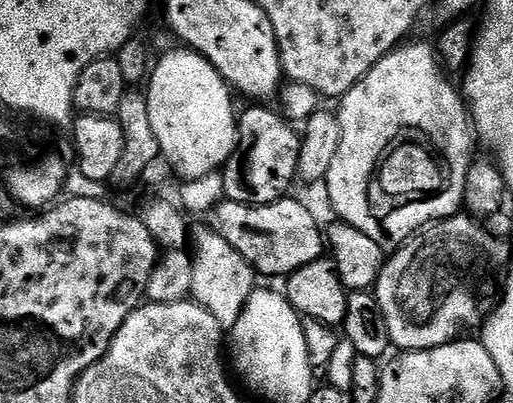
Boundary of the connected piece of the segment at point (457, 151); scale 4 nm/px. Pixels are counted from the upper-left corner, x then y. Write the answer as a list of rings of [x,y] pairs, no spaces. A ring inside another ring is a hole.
[[[406,45],[386,53],[338,102],[337,116],[341,127],[341,147],[337,147],[337,159],[333,159],[333,167],[329,167],[329,175],[325,182],[327,197],[331,200],[332,207],[339,212],[336,214],[348,225],[357,227],[357,231],[369,235],[369,239],[373,239],[385,251],[394,251],[406,245],[412,237],[426,230],[432,223],[442,223],[447,218],[456,216],[464,208],[465,183],[473,160],[471,152],[474,151],[475,145],[477,146],[477,137],[473,132],[473,122],[464,94],[456,86],[455,90],[446,81],[448,78],[441,72],[441,66],[432,46],[430,49],[427,45]]]

